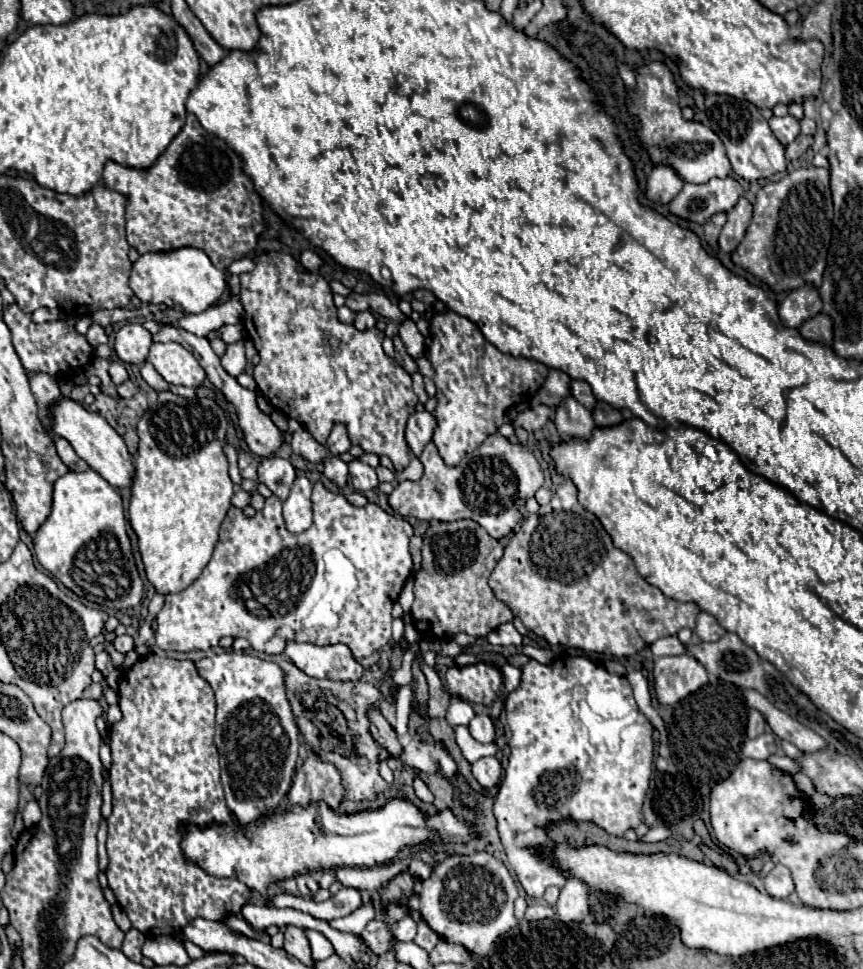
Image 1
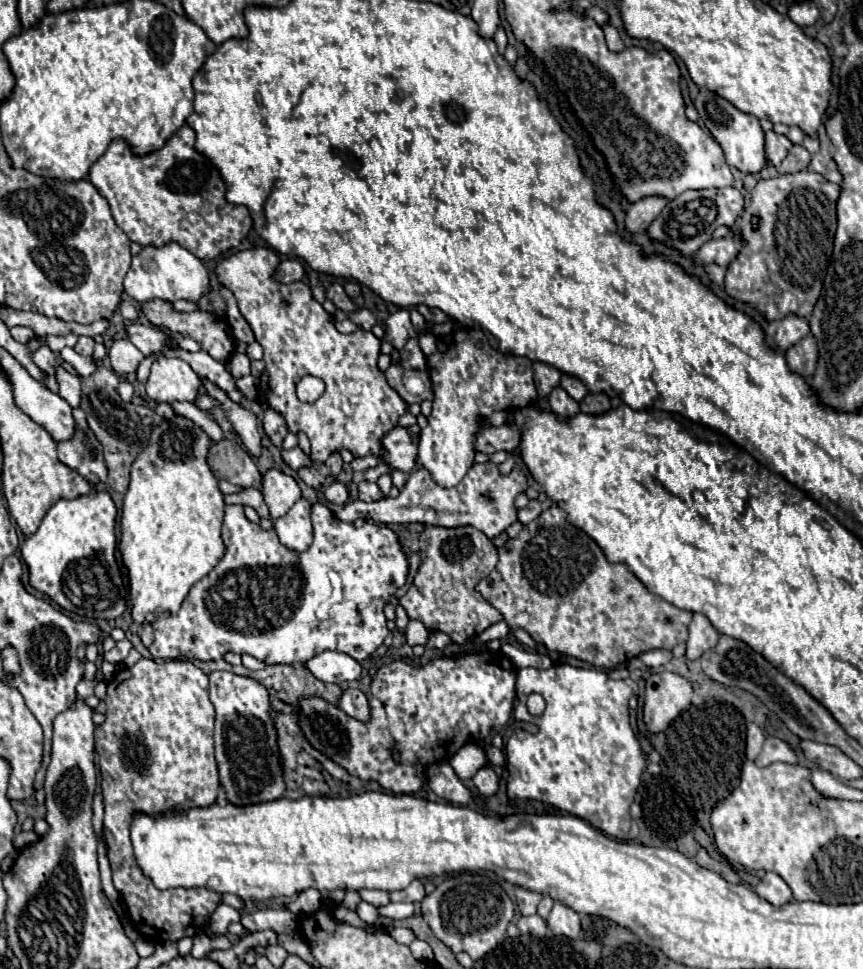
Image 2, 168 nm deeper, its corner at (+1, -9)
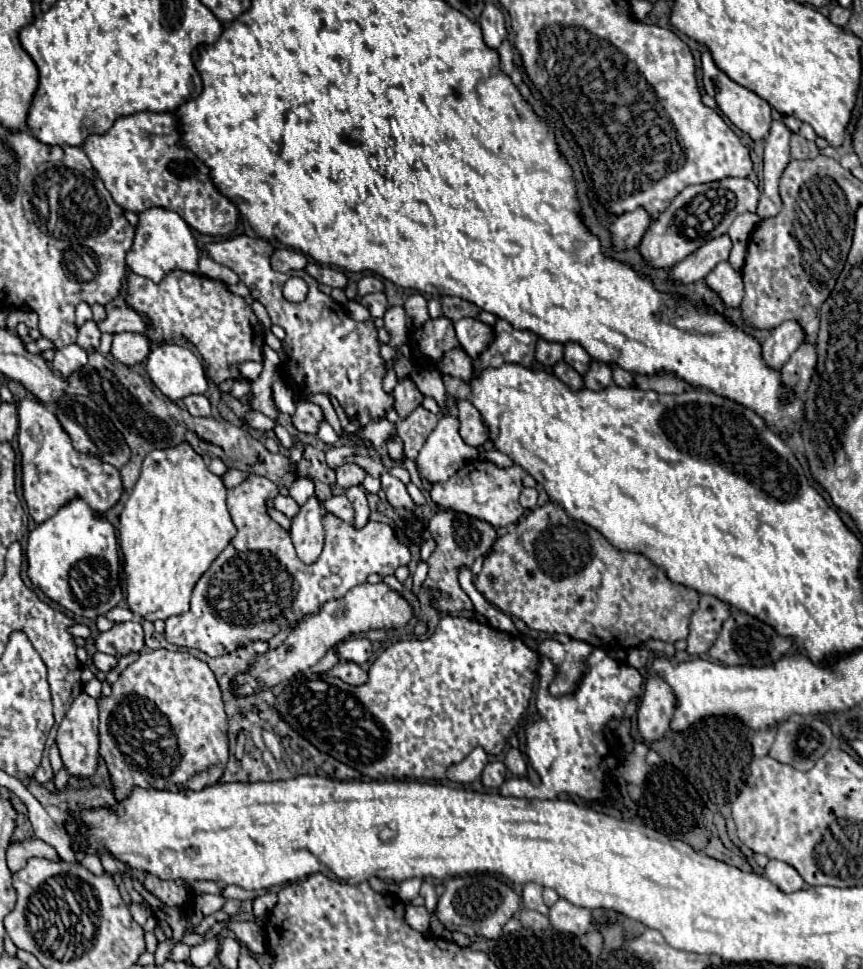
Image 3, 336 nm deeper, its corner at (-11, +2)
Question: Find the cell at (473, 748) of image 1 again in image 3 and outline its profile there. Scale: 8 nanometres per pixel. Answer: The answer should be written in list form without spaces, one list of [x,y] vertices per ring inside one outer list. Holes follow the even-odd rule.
[[[477,746],[465,756],[465,760],[461,760],[459,764],[453,764],[453,768],[449,768],[447,778],[463,782],[463,784],[465,782],[473,782],[483,772],[487,760],[489,760],[487,752],[481,746]]]

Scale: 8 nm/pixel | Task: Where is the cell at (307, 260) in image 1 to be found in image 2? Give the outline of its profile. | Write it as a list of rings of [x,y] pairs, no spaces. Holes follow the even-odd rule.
[[[283,259],[277,271],[273,273],[273,279],[279,283],[293,283],[293,281],[301,281],[303,275],[305,275],[305,269],[297,259]]]

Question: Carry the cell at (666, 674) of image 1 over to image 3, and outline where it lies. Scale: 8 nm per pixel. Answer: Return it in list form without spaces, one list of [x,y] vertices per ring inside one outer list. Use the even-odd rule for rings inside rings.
[[[651,676],[645,682],[645,692],[637,710],[639,732],[647,744],[667,734],[675,708],[677,700],[673,688],[661,676]]]

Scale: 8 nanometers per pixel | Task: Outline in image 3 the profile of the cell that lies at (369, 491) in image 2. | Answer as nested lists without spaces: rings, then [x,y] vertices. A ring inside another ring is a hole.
[[[383,472],[381,488],[387,494],[387,500],[393,508],[415,508],[411,496],[405,490],[405,484],[401,480],[397,480],[395,476],[391,476],[389,472]]]

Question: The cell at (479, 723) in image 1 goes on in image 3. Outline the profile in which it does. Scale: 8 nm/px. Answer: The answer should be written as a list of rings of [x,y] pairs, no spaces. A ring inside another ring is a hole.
[[[509,748],[507,756],[505,756],[505,766],[517,776],[525,776],[525,762],[523,762],[523,756],[517,748]]]

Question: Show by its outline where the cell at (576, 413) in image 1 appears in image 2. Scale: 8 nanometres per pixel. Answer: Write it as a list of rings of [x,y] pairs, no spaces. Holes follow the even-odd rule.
[[[553,387],[553,391],[549,393],[549,405],[559,417],[571,417],[579,411],[579,403],[575,399],[569,399],[563,387]]]

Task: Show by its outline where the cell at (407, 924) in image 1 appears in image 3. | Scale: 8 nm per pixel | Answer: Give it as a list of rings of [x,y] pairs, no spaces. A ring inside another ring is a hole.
[[[409,906],[405,910],[405,920],[407,924],[417,930],[417,932],[429,932],[429,914],[425,912],[423,906]]]

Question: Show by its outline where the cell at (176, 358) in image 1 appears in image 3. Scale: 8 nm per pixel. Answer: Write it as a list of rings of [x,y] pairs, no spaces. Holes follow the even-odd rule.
[[[163,344],[151,350],[147,358],[147,374],[151,382],[171,400],[207,390],[207,376],[199,358],[183,346]]]

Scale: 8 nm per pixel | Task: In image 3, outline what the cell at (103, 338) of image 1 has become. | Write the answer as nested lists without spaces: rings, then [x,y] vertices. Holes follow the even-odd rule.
[[[89,320],[85,322],[81,328],[79,328],[79,338],[77,338],[77,344],[81,348],[99,348],[99,338],[101,338],[101,330],[99,326]]]

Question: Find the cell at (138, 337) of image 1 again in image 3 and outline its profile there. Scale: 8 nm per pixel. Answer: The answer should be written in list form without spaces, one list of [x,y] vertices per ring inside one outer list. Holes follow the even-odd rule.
[[[121,332],[121,334],[115,334],[115,338],[113,338],[111,354],[115,356],[115,360],[119,360],[127,366],[141,364],[149,356],[149,352],[151,352],[151,342],[145,334]]]

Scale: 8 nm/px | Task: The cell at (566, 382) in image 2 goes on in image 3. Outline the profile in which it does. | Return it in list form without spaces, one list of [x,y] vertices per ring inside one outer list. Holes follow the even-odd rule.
[[[569,342],[569,344],[565,344],[565,362],[569,366],[573,366],[581,376],[585,376],[591,366],[591,356],[579,344]]]

